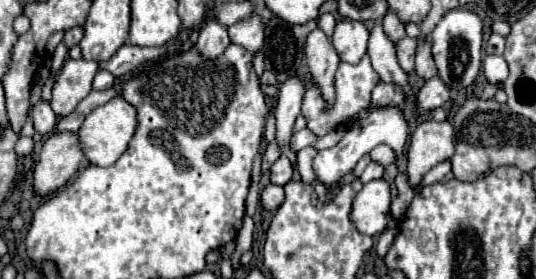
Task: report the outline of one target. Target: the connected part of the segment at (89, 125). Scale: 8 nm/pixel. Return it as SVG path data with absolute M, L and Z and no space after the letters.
M116 95L116 97L110 99L106 105L96 107L96 109L84 119L82 127L78 129L84 155L86 155L88 161L94 163L94 165L100 165L100 167L112 165L112 163L126 151L130 139L134 137L136 125L138 125L136 109L132 109L132 105L128 105L128 101L124 101L122 95Z

